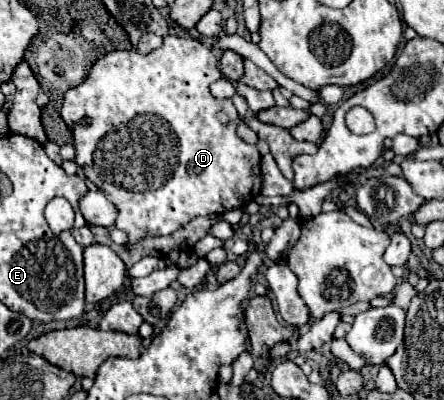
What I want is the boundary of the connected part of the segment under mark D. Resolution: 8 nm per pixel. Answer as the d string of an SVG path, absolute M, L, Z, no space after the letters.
M167 35L165 37L165 43L163 47L155 49L153 53L149 55L141 55L137 53L135 49L131 51L111 51L107 53L105 57L101 57L89 71L87 79L79 85L79 87L73 87L65 93L65 99L63 99L63 109L61 109L61 117L63 121L73 127L73 137L75 137L75 145L77 145L77 165L83 167L85 171L85 177L89 181L93 181L101 191L105 191L107 199L111 199L115 203L115 207L119 209L119 217L117 217L117 229L125 231L129 241L127 245L135 245L139 243L141 239L147 239L147 237L161 237L161 235L171 235L173 231L181 229L183 225L187 225L193 217L197 215L213 215L213 213L225 213L229 209L237 209L237 207L243 207L245 203L249 203L261 189L261 171L259 171L259 161L261 161L261 155L257 151L255 145L249 145L245 143L243 139L237 137L237 125L239 125L239 115L237 115L237 109L235 105L231 103L231 99L223 99L223 101L217 101L211 93L209 93L209 85L217 79L221 79L221 71L219 71L219 61L215 59L215 55L203 47L203 43L199 43L197 39L181 39L181 37L173 37L173 35Z

